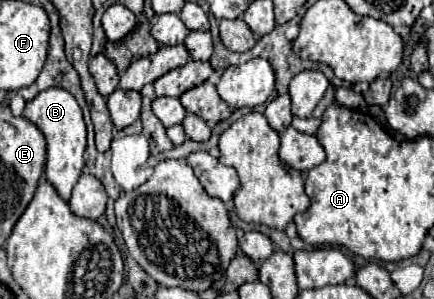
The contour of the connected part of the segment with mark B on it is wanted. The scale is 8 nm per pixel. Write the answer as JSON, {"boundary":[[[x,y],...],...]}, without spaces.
{"boundary":[[[49,87],[47,91],[41,91],[35,99],[27,101],[23,117],[33,121],[47,139],[47,163],[45,163],[45,175],[47,181],[59,191],[59,195],[69,201],[71,189],[75,187],[85,159],[85,147],[87,147],[87,127],[83,121],[83,113],[79,103],[69,91],[63,91],[61,87]]]}

